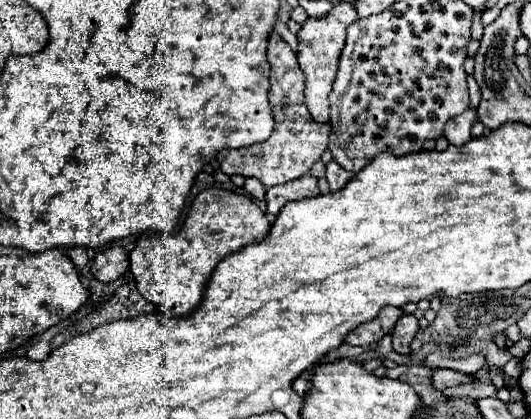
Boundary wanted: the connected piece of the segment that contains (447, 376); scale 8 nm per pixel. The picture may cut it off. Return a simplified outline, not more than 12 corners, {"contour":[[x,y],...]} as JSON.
{"contour":[[435,369],[433,389],[443,391],[469,381],[471,375],[459,371]]}

